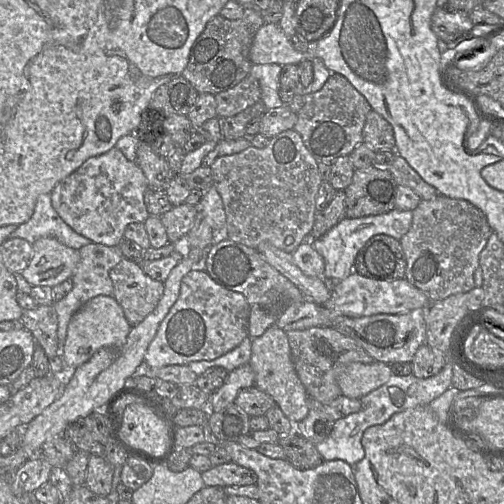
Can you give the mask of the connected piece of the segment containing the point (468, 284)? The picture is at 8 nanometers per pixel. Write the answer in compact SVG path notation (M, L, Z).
M437 195L431 200L421 200L412 211L412 224L409 231L399 240L407 261L405 279L423 291L430 302L437 302L457 293L467 293L475 287L474 274L479 267L481 251L492 233L485 214L472 203Z

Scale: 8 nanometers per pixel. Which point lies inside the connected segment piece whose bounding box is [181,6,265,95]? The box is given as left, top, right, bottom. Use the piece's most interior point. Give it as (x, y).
(219, 59)

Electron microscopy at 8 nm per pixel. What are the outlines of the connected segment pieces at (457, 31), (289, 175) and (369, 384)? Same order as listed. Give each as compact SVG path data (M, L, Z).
M437 7L431 17L431 29L439 39L451 43L463 35L469 35L473 28L469 13L452 12Z
M295 129L286 130L270 138L265 148L250 145L239 153L218 157L210 167L213 186L221 196L226 214L226 227L222 236L254 249L261 243L270 243L288 253L293 253L306 240L310 241L317 214L316 197L323 181L318 162Z
M376 360L372 363L352 362L341 368L337 383L343 396L360 399L384 385L391 375L387 363Z

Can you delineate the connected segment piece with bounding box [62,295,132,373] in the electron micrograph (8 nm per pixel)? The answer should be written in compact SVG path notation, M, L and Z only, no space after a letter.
M99 295L90 299L72 316L68 324L62 349L66 373L87 362L100 349L120 350L126 343L131 328L122 307L114 297Z

